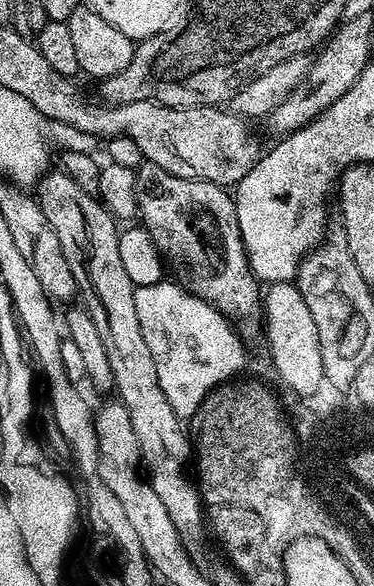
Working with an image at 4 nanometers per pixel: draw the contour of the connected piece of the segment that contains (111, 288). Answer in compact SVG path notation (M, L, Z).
M62 171L48 172L37 186L37 200L41 211L45 211L45 219L49 219L49 227L57 235L57 243L61 243L61 251L65 255L65 263L69 263L69 271L73 271L75 288L78 296L83 296L82 304L91 317L97 332L101 335L102 346L105 347L106 358L112 367L115 380L114 392L118 400L123 402L129 411L129 419L133 422L133 431L137 434L137 443L141 447L141 464L148 483L157 491L161 503L165 503L165 511L169 511L169 519L173 519L173 527L181 535L188 553L198 554L203 545L203 529L205 533L205 506L199 496L196 482L183 468L188 468L189 458L193 453L193 441L185 428L184 422L169 407L169 399L165 399L165 391L157 383L157 367L153 364L153 354L145 344L145 335L141 335L141 322L137 319L137 306L133 303L135 284L129 279L124 265L121 263L121 247L119 246L120 226L116 218L111 216L103 202L96 199L86 188L79 186Z

